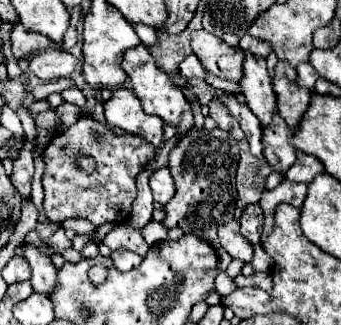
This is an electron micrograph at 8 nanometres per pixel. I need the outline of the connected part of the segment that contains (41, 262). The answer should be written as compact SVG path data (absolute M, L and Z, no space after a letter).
M23 244L23 258L27 258L33 270L31 276L33 290L41 294L49 294L53 290L53 284L57 282L57 268L53 266L51 258L33 244Z

